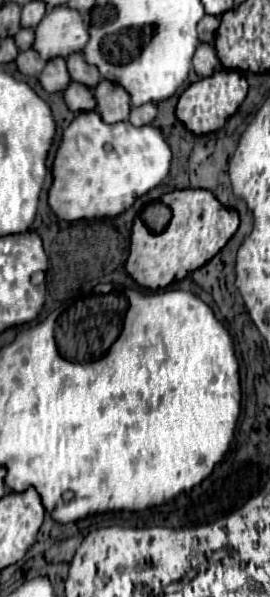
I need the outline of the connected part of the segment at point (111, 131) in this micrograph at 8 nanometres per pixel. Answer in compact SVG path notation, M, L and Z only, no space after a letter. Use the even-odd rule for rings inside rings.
M97 111L79 113L71 125L63 131L61 145L53 163L53 185L49 189L49 207L59 219L95 219L95 217L115 217L131 207L141 195L157 187L169 173L171 149L165 143L159 129L153 125L133 127L129 121L107 125L101 121Z

